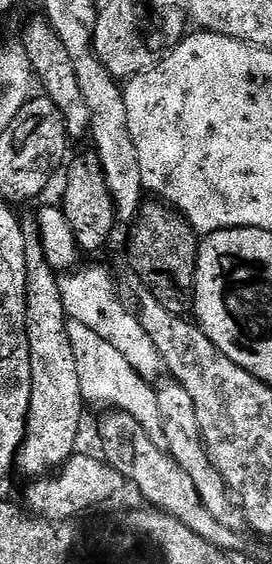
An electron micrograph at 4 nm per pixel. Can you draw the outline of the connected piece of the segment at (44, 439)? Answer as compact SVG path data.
M22 218L21 232L25 238L27 265L25 320L31 357L31 405L29 421L25 424L25 439L21 442L16 466L37 477L45 473L48 467L64 468L78 450L77 434L81 431L83 398L75 352L71 337L68 336L70 320L65 314L63 297L59 293L58 272L54 271L53 266L45 259L36 218Z

